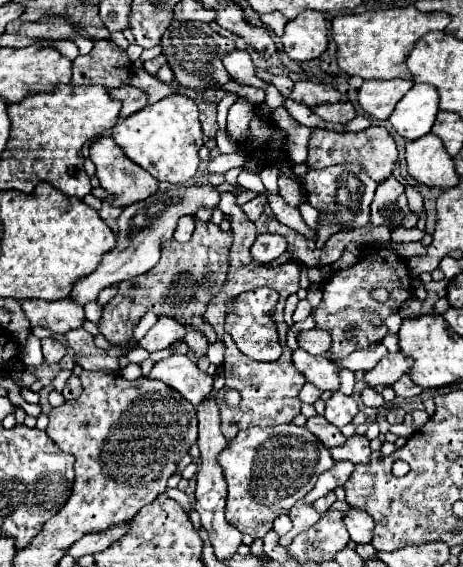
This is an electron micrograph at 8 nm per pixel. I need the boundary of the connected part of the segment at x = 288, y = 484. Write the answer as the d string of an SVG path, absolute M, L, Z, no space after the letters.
M294 423L276 425L276 427L250 427L248 431L240 431L234 439L228 441L228 447L218 455L218 463L224 469L224 479L228 483L228 501L226 501L226 521L234 525L240 533L248 533L254 539L264 539L264 535L272 529L272 523L278 515L290 511L290 507L302 499L316 485L318 475L332 467L334 459L330 451L306 429Z

